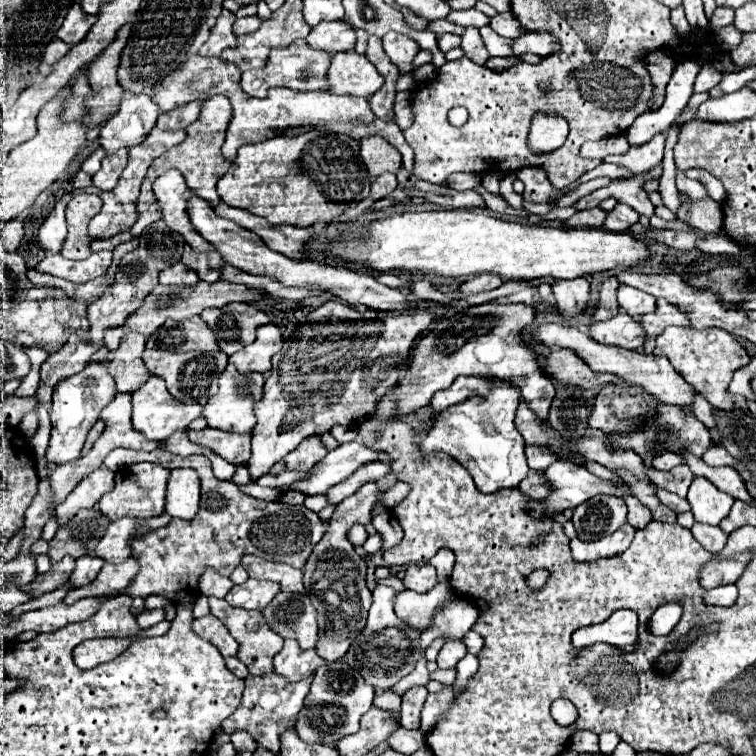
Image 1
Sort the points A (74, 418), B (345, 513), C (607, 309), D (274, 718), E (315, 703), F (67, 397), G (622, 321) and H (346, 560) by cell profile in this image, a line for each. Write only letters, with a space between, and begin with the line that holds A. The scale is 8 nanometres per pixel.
A F
B H
C
D
E
G

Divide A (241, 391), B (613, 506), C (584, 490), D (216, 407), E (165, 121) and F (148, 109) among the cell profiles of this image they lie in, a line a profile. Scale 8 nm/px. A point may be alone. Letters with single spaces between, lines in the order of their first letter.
A D
B
C
E
F

